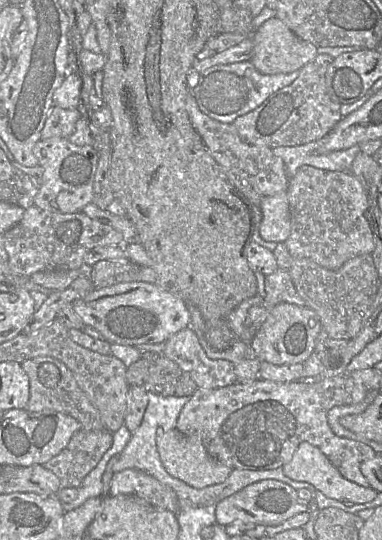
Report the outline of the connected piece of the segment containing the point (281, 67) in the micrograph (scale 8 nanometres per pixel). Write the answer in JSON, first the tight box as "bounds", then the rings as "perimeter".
{"bounds":[251,16,318,75],"perimeter":[[[277,16],[267,19],[252,34],[251,62],[266,75],[300,70],[318,54],[318,48],[297,37]]]}

